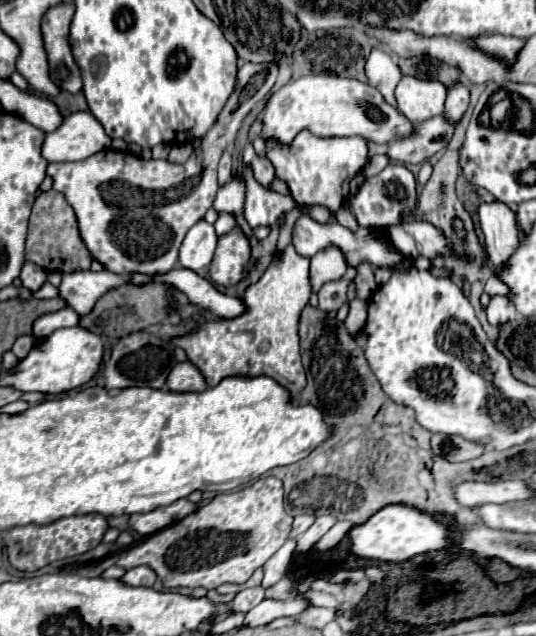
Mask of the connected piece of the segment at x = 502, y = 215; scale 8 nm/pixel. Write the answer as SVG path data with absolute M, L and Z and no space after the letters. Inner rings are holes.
M496 201L482 203L478 209L478 217L492 273L500 277L500 267L504 267L504 263L512 257L512 251L516 251L516 243L520 243L514 213L504 203Z

